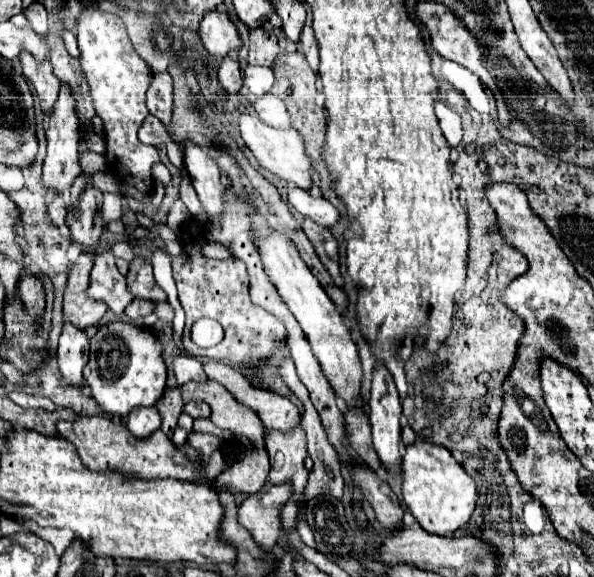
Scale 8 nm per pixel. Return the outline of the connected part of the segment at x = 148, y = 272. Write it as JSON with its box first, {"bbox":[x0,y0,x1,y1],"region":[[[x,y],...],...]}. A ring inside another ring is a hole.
{"bbox":[126,258,166,300],"region":[[[134,258],[130,262],[130,270],[126,274],[128,290],[134,298],[142,300],[166,300],[164,290],[156,284],[152,276],[152,266],[144,258]]]}

